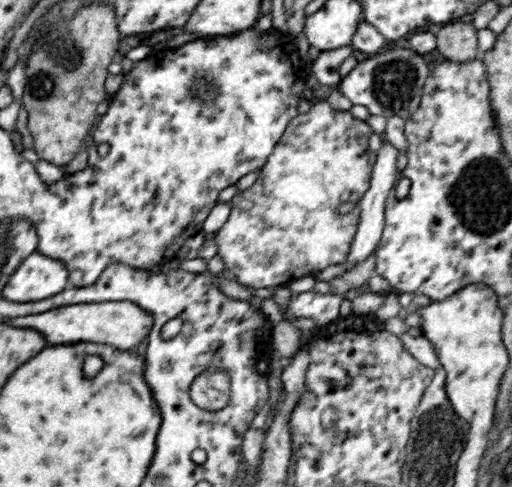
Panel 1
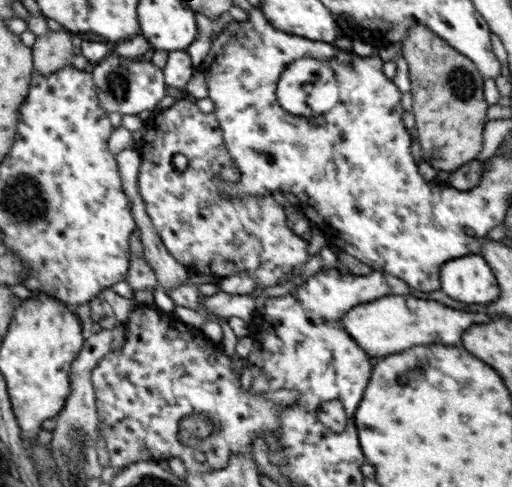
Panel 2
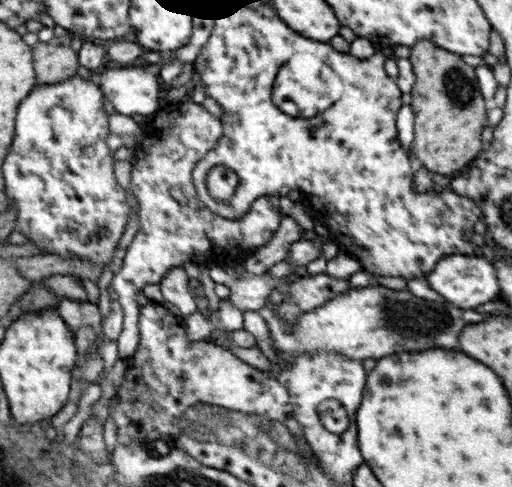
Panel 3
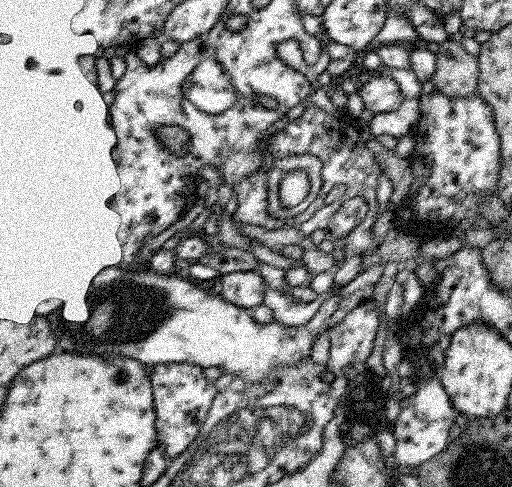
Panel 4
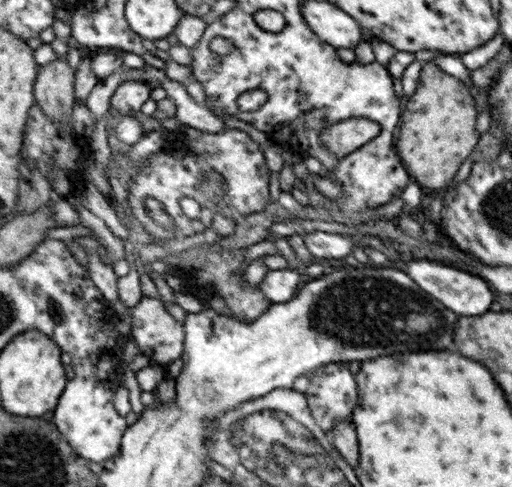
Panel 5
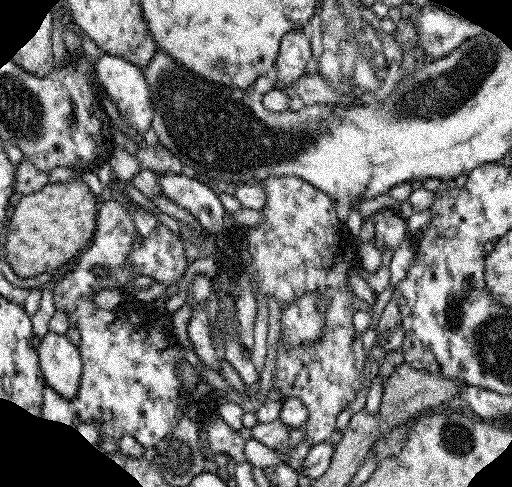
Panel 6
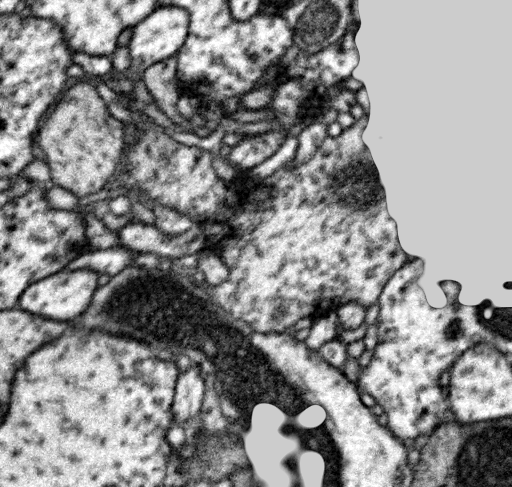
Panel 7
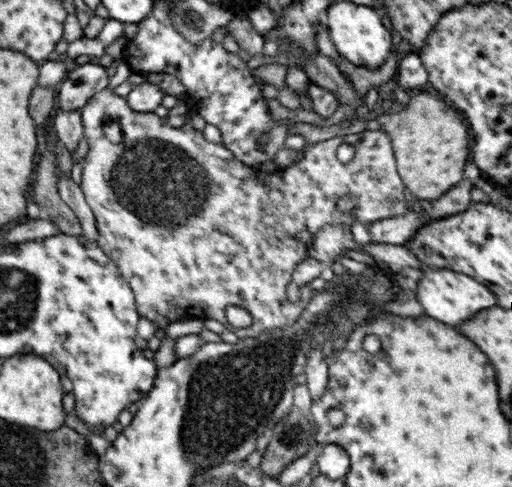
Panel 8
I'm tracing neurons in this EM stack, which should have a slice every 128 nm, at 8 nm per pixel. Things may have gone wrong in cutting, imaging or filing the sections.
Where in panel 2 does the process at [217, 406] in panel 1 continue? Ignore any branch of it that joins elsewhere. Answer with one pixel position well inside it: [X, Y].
[169, 392]

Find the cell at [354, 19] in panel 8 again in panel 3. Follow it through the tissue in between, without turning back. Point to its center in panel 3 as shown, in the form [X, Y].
[305, 12]

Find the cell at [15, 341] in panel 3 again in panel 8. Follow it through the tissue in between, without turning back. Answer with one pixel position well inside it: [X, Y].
[29, 391]

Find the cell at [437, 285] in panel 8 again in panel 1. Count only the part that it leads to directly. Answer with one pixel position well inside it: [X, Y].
[37, 278]

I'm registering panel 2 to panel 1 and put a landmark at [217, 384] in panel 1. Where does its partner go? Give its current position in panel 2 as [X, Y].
[294, 384]

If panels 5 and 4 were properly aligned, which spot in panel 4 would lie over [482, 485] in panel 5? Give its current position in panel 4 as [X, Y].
[29, 485]

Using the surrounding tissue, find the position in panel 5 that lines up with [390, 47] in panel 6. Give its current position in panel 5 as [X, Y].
[263, 481]

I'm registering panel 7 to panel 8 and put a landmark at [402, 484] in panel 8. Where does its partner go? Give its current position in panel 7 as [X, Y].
[109, 484]

